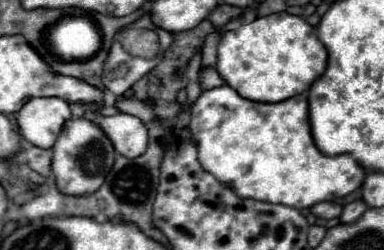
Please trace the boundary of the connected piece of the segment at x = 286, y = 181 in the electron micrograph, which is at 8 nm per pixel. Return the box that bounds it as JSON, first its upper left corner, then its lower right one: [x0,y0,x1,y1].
[189,84,365,210]

